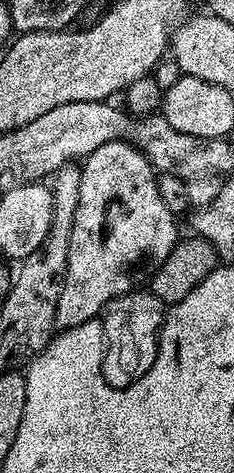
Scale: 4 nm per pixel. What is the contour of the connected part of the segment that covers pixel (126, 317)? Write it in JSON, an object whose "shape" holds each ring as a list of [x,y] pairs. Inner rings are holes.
{"shape":[[[150,289],[132,290],[130,294],[117,296],[107,305],[101,315],[103,338],[107,341],[107,351],[101,354],[101,373],[109,385],[117,389],[133,384],[149,368],[159,351],[159,329],[163,327],[165,304],[157,300]]]}

